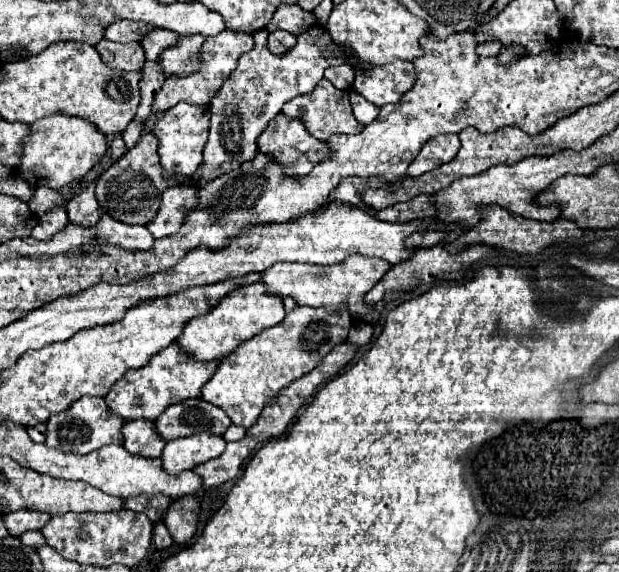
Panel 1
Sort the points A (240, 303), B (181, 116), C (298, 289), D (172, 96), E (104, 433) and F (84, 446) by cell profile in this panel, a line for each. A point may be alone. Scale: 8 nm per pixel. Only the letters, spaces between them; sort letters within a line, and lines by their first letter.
A
B
C
D
E F

